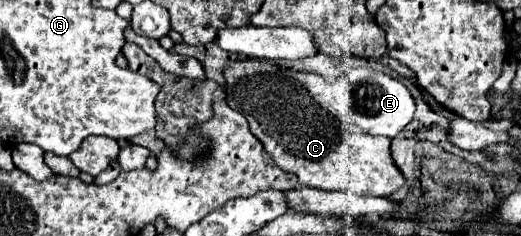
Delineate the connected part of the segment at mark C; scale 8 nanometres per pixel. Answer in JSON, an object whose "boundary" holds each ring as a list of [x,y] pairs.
{"boundary":[[[255,60],[233,62],[223,70],[223,76],[227,80],[229,106],[245,116],[253,136],[263,144],[277,166],[293,172],[303,186],[363,196],[391,196],[405,184],[403,172],[393,162],[389,138],[371,136],[359,130],[351,118],[337,118],[319,104],[317,96],[327,92],[319,90],[327,84],[321,76]]]}

